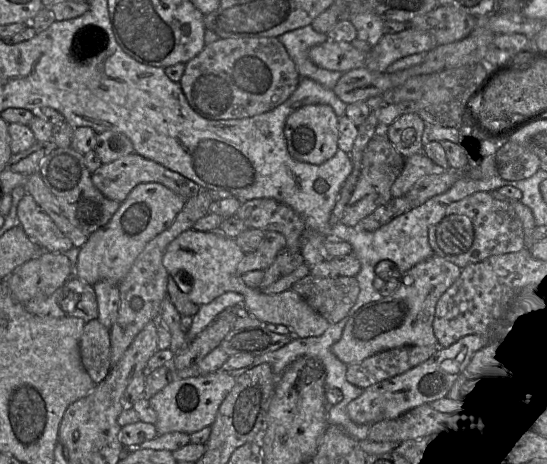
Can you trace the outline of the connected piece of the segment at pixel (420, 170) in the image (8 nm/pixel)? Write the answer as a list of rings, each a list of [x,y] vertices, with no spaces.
[[[423,152],[406,158],[402,172],[391,187],[393,198],[403,197],[412,186],[422,177],[433,174],[436,171],[444,171],[438,167]]]

